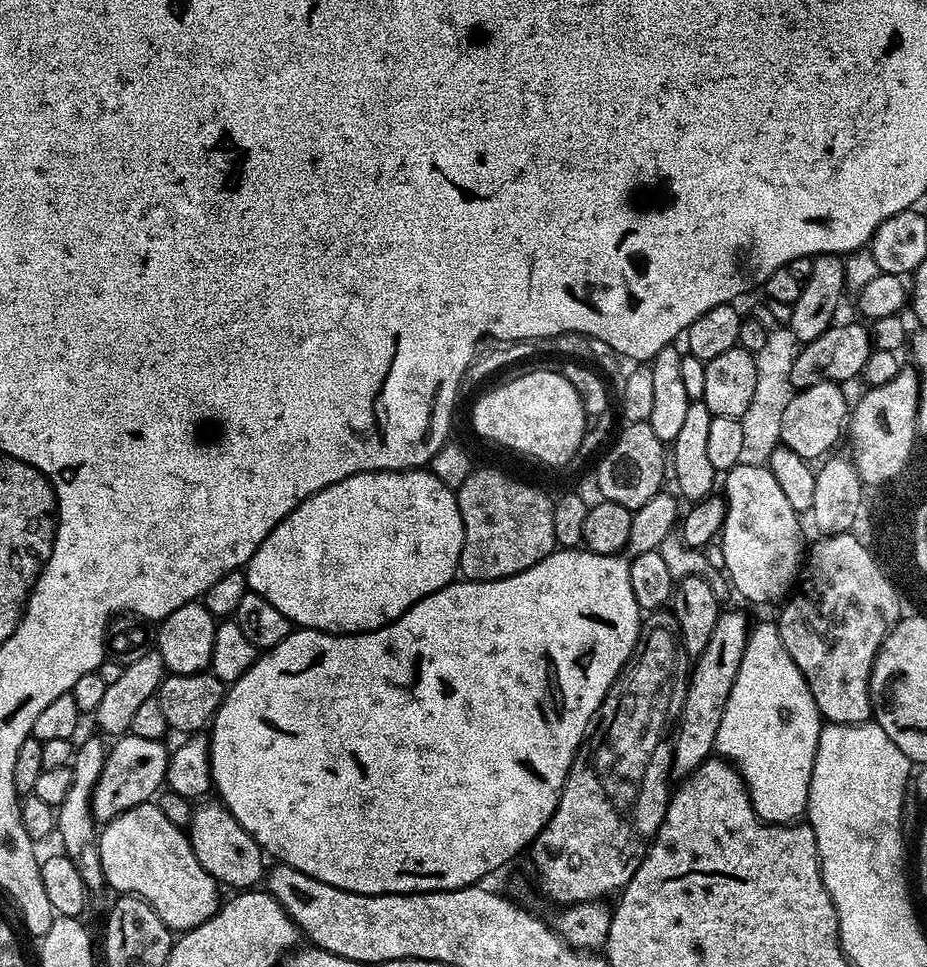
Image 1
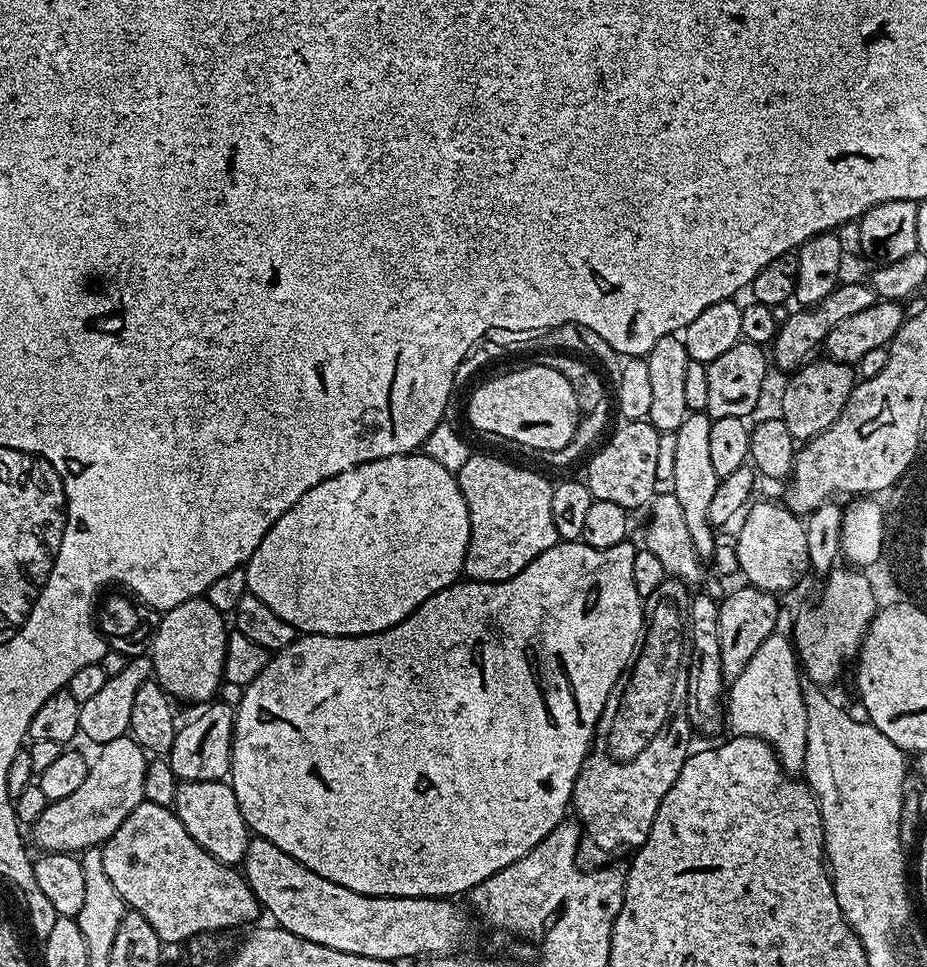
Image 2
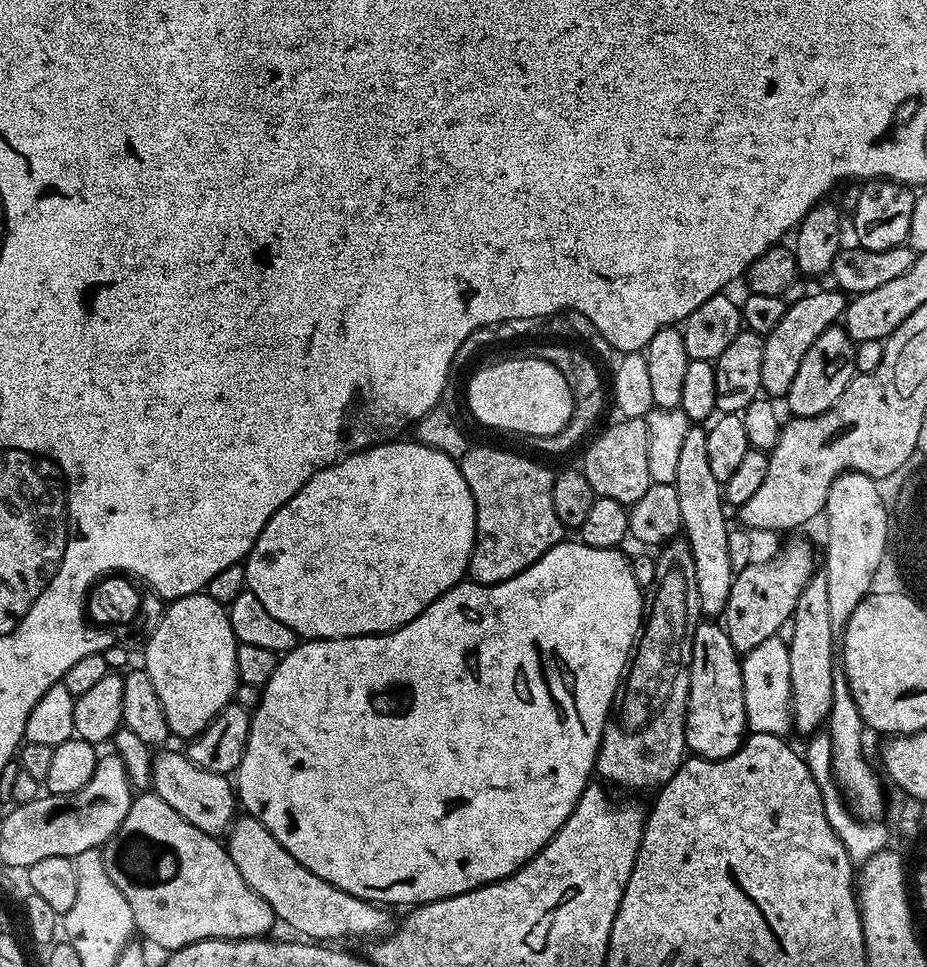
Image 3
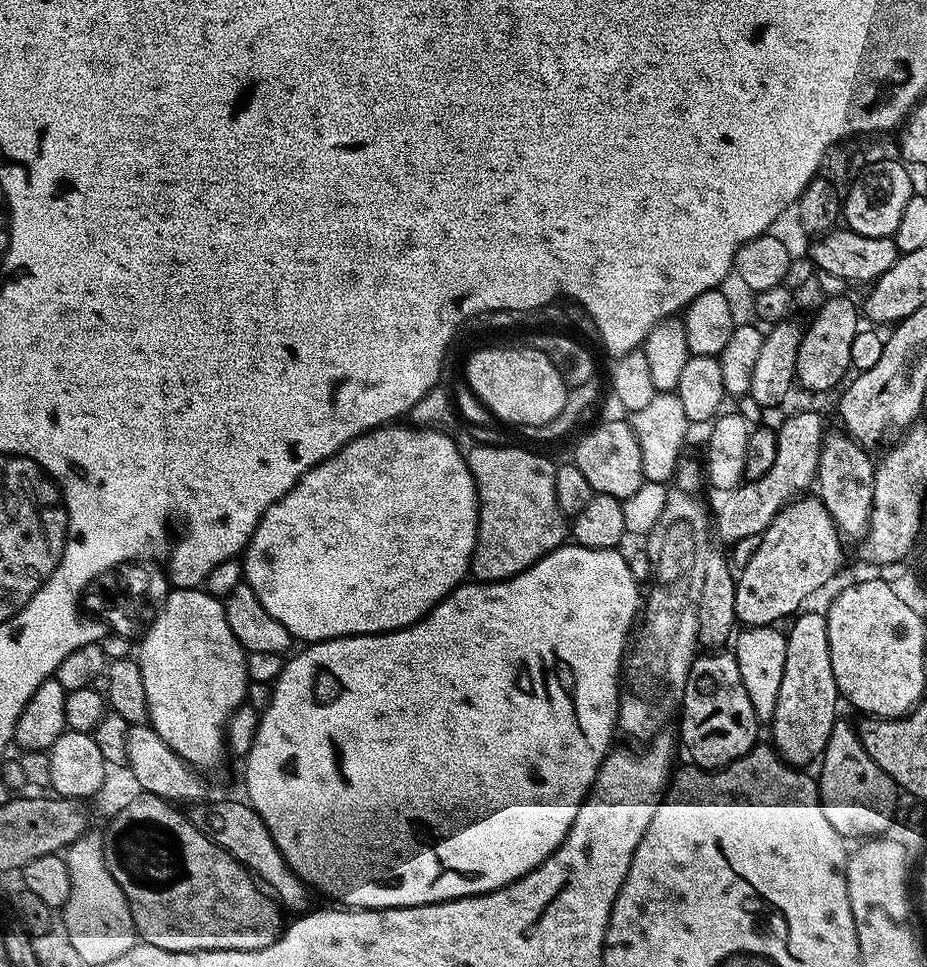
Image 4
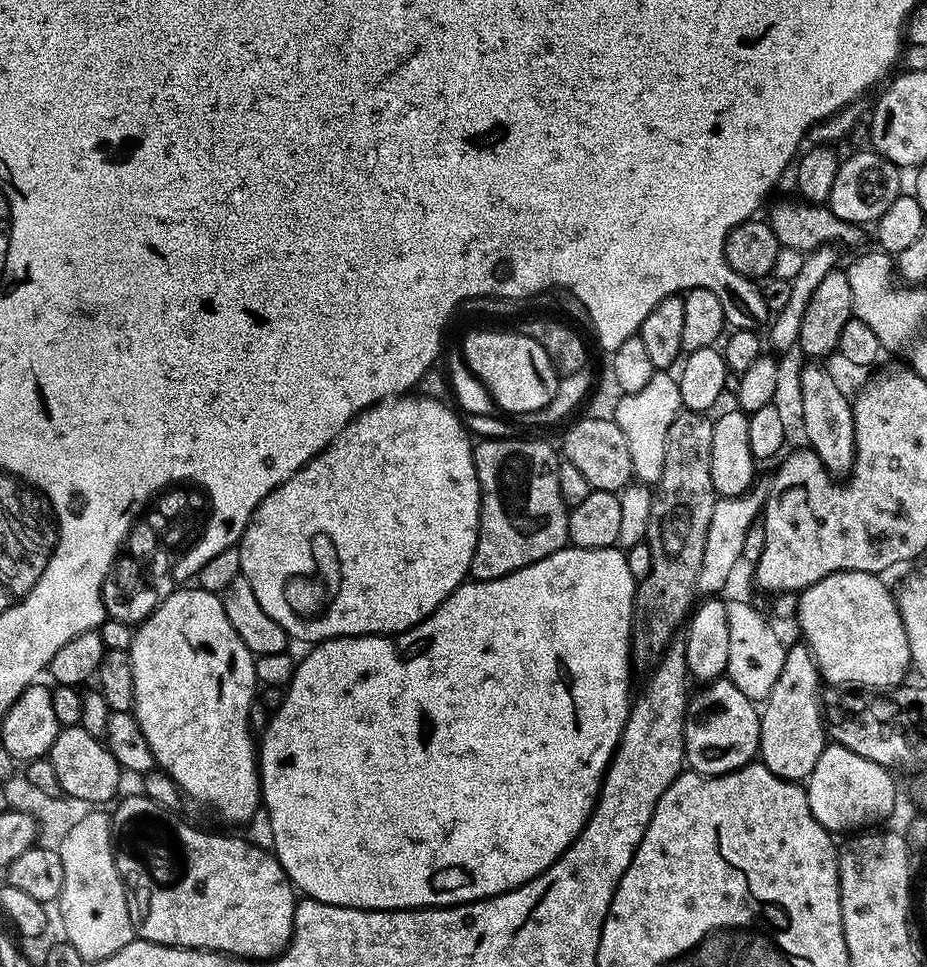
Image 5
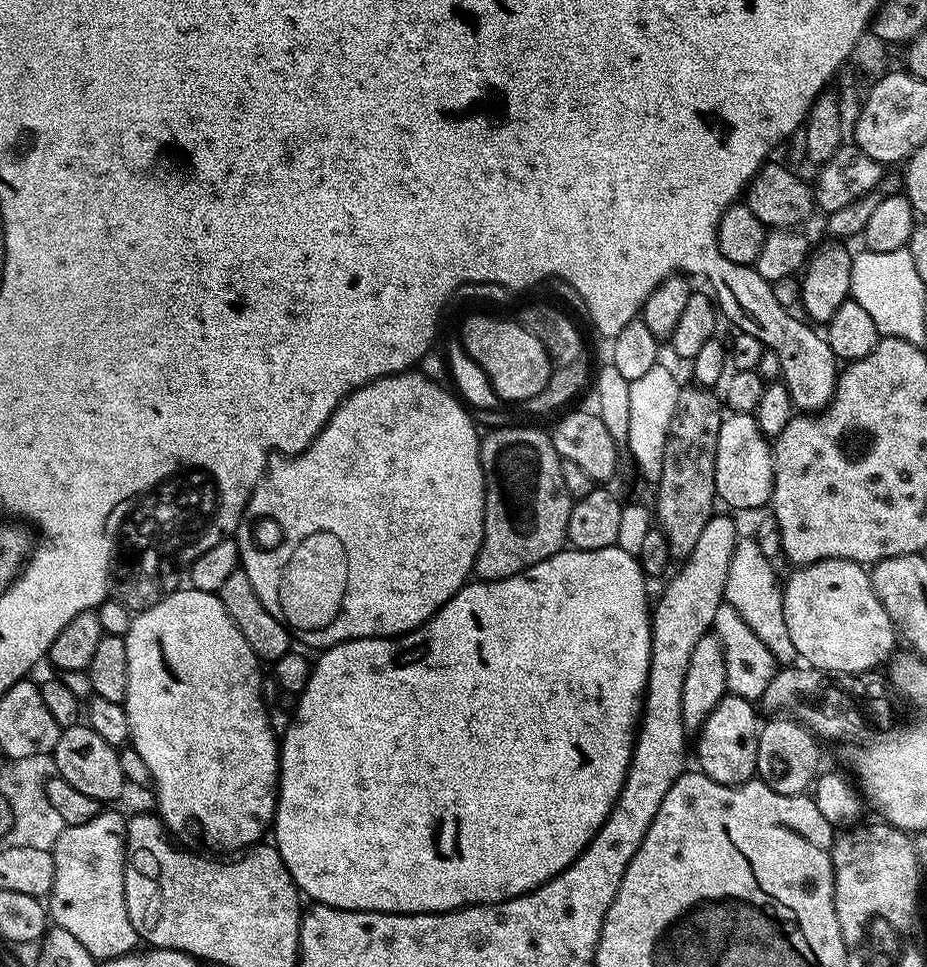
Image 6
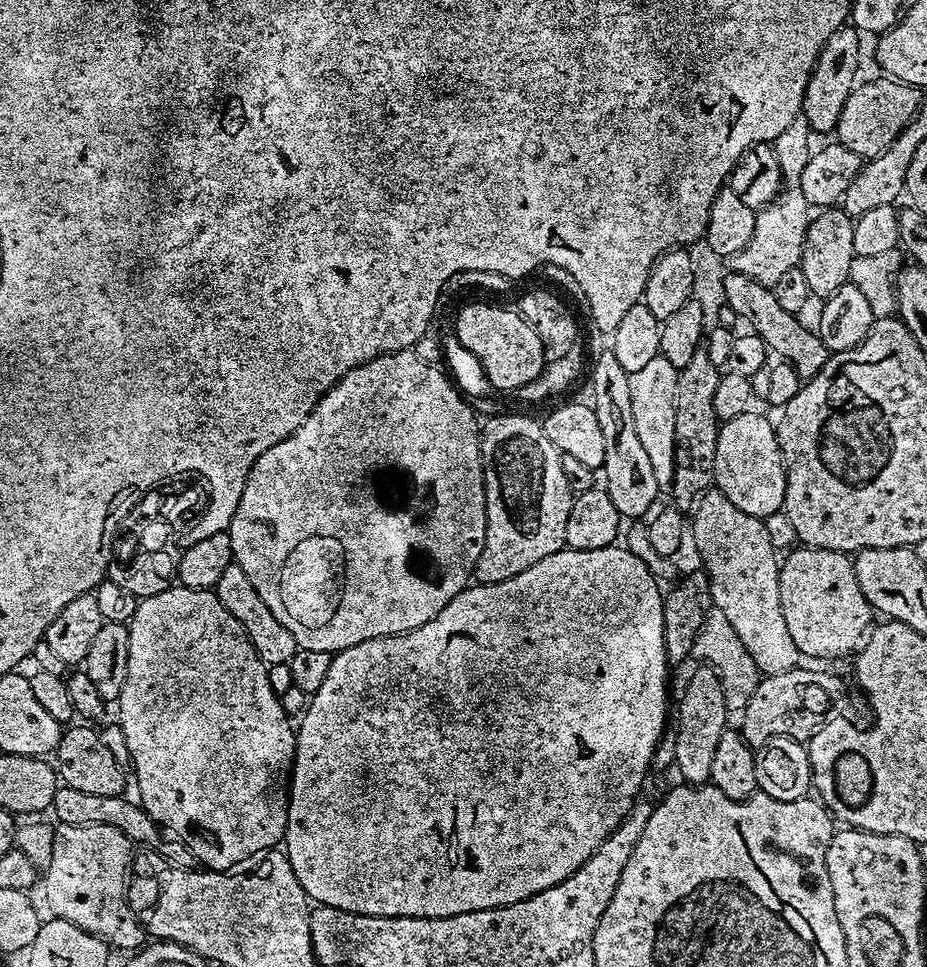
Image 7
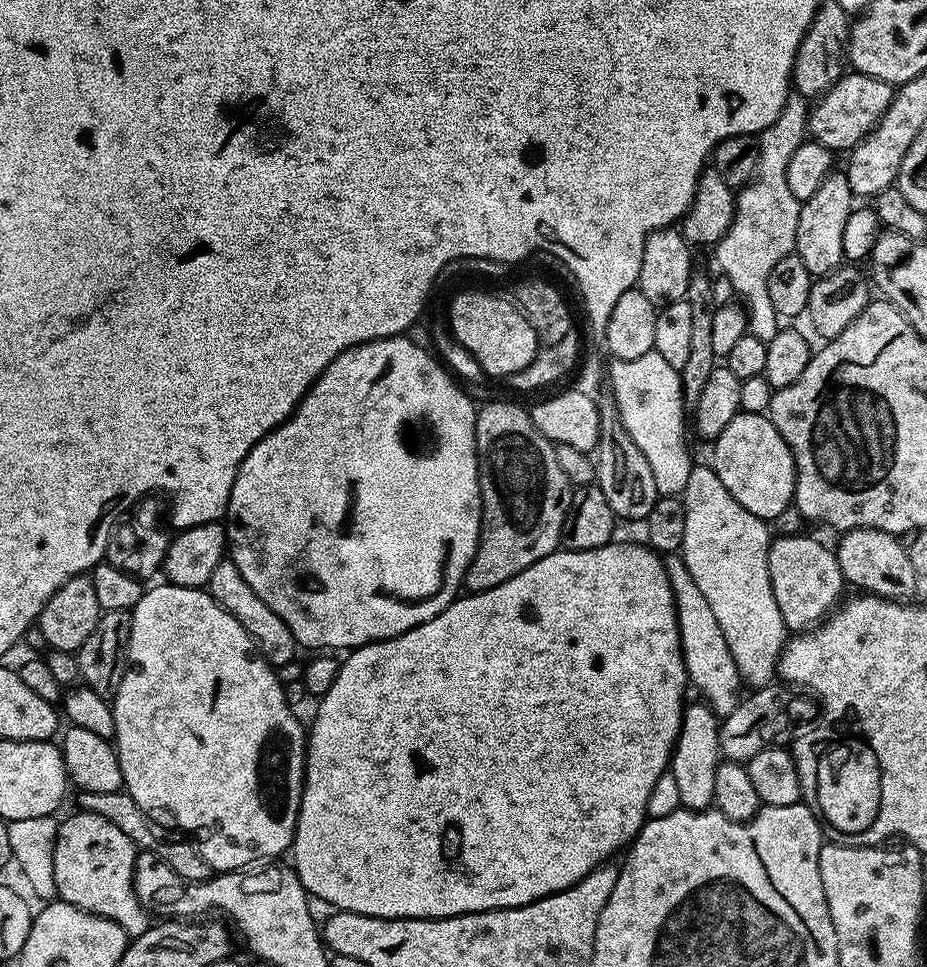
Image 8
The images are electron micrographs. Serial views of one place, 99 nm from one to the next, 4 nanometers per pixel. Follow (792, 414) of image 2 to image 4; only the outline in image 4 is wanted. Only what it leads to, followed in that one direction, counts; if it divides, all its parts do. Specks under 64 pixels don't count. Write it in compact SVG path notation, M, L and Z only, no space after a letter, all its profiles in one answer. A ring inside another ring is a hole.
M829 295L824 303L815 309L813 316L816 317L809 322L808 328L806 324L803 329L798 348L796 378L799 387L804 387L808 392L828 392L836 387L839 389L852 368L850 345L854 343L854 334L862 328L861 309L857 301L855 304L844 296ZM840 379L842 379L841 384Z

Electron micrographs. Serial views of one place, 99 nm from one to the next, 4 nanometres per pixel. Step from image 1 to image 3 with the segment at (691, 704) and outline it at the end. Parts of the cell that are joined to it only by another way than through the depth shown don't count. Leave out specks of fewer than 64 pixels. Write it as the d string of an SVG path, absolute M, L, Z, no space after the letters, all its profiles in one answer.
M792 540L769 564L753 562L746 566L746 570L735 573L730 590L730 598L726 602L726 610L722 617L724 629L728 631L730 642L734 642L737 652L743 654L754 650L754 646L762 646L766 638L777 635L780 627L787 625L792 619L792 611L798 604L799 595L807 586L808 579L817 571L818 556L812 553L812 548L804 540Z

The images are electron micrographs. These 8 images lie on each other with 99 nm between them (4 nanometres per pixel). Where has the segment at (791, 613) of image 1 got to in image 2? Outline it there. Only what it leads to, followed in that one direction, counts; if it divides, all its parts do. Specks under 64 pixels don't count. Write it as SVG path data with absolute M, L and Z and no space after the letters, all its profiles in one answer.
M840 566L832 568L823 577L824 589L809 608L804 608L792 624L790 639L798 657L803 675L813 685L828 686L844 672L844 663L855 661L860 654L860 643L868 632L870 622L878 611L876 592L871 579L866 582L848 582L846 574L840 574Z

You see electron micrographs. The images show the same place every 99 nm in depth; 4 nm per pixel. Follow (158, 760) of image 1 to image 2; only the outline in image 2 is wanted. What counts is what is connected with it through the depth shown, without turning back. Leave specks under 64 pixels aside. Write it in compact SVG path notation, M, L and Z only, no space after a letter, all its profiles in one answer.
M131 735L114 738L114 742L106 742L99 745L96 761L91 761L86 782L70 794L70 798L62 798L49 803L42 815L34 823L36 830L36 840L41 844L45 853L67 852L69 854L80 854L83 848L92 848L103 845L105 840L110 839L122 826L122 822L140 804L145 803L144 799L144 779L148 773L150 763L149 757L143 748L132 739Z

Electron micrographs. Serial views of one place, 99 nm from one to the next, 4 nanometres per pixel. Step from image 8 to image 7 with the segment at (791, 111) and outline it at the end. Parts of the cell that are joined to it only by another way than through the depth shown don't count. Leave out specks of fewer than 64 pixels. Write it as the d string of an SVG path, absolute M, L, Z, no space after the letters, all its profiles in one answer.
M800 113L772 142L775 156L778 158L782 187L771 203L757 211L750 242L738 254L730 256L726 262L731 271L741 273L756 284L767 288L772 288L784 271L799 267L800 264L805 230L812 217L810 205L803 197L801 188L802 169L812 153L810 138L812 131L809 122L804 114Z

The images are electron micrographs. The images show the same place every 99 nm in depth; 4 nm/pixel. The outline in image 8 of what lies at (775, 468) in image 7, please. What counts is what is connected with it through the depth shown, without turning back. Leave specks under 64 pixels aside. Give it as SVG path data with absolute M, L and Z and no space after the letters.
M737 412L730 426L722 430L722 434L716 437L711 448L711 468L718 474L718 478L722 478L722 486L726 486L726 490L730 490L730 494L734 494L734 499L741 506L746 506L750 514L765 522L775 522L778 514L782 514L782 510L786 510L793 503L796 495L796 463L790 446L784 441L782 434L778 434L767 415L759 412Z

